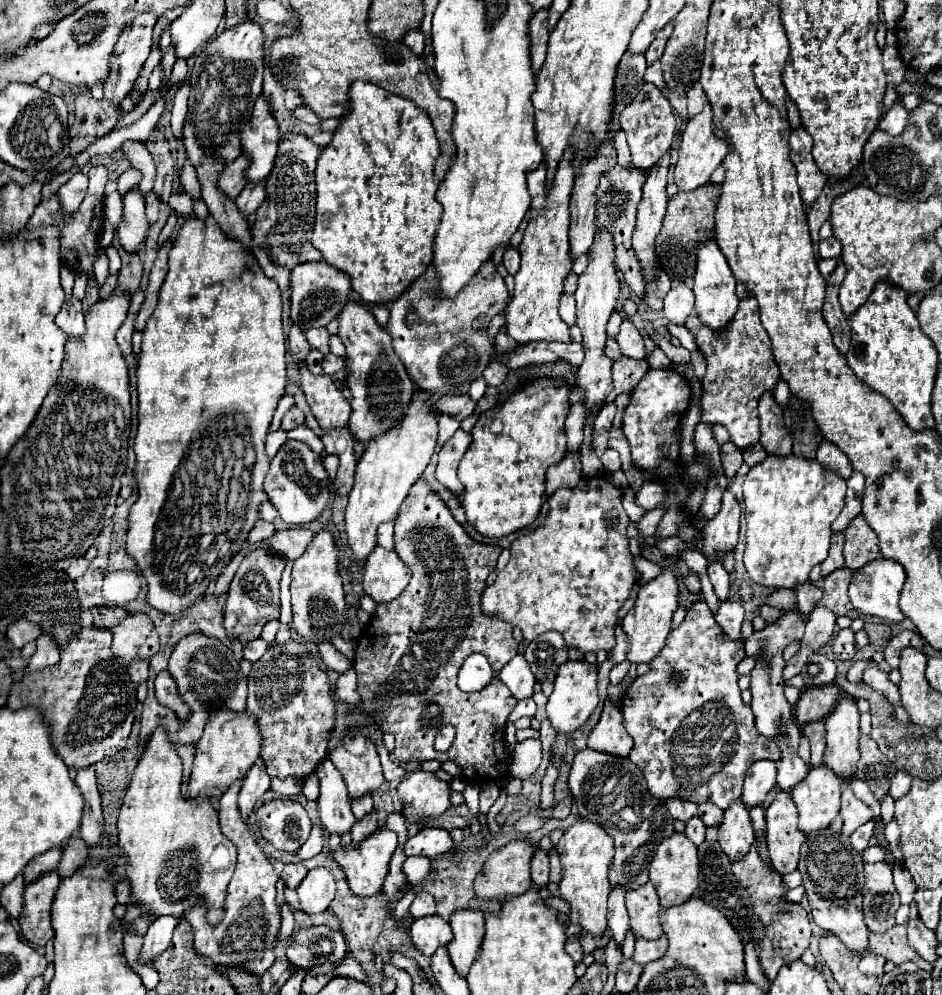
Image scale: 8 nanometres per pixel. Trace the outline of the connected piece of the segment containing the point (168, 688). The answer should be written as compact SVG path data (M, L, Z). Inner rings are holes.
M160 671L156 681L154 681L154 689L156 689L156 699L160 705L172 709L180 719L186 719L188 715L188 707L186 703L178 697L178 689L174 679L170 677L168 671Z

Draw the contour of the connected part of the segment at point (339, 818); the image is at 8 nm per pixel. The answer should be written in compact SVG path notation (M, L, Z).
M324 759L316 767L316 775L320 779L320 797L316 803L322 827L334 835L350 833L356 819L350 811L350 799L346 795L346 785L342 783L342 777L338 775L330 759Z

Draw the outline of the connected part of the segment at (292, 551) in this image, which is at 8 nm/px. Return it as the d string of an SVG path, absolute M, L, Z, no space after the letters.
M298 527L298 529L286 529L286 531L276 531L268 543L272 545L274 553L290 557L290 559L298 559L306 547L310 545L310 541L314 539L314 533L310 529Z

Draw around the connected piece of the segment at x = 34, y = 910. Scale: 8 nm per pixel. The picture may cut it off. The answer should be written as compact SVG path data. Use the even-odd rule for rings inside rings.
M56 871L42 875L24 889L24 911L20 915L22 935L34 945L46 945L54 937L52 901L58 891L60 877Z

